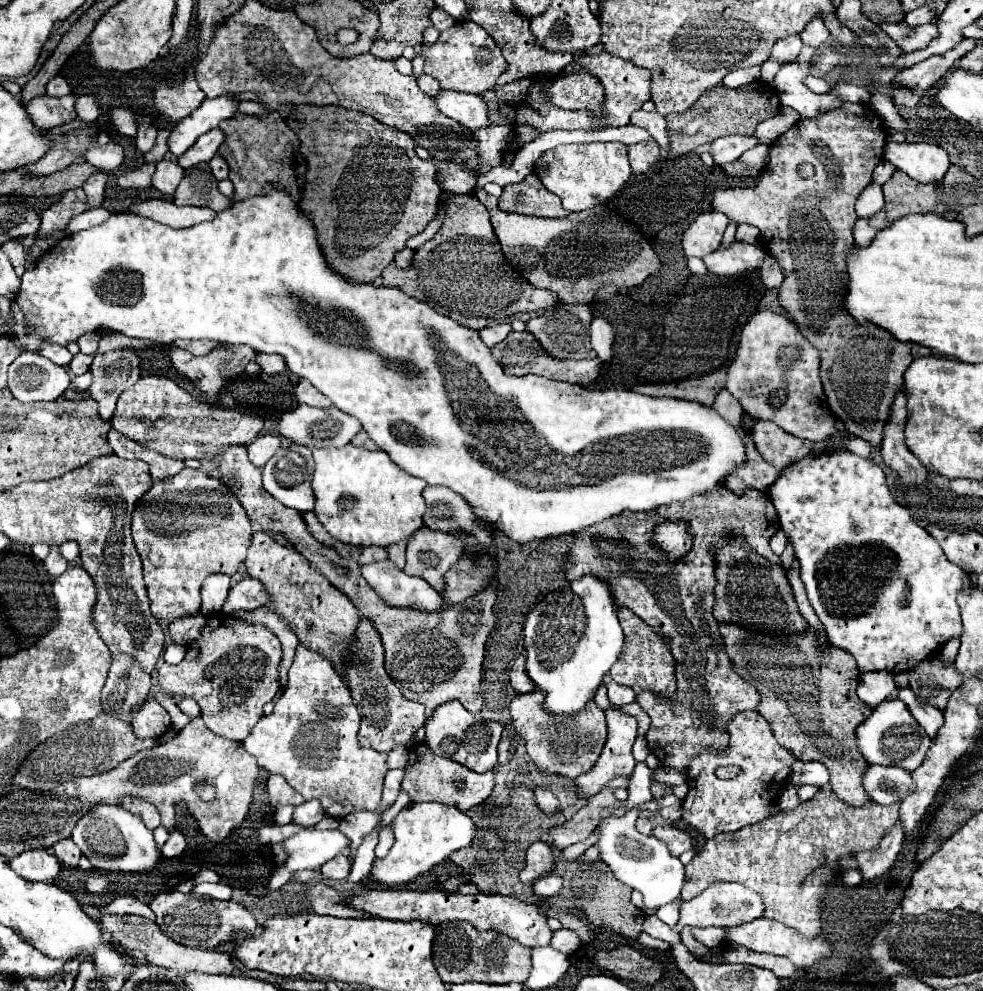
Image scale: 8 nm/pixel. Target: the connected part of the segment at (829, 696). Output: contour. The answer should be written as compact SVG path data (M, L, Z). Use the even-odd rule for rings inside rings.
M727 622L721 624L721 636L725 642L725 652L731 658L733 670L749 684L763 686L763 690L757 690L761 696L759 706L755 708L771 726L771 732L775 734L779 746L787 748L791 754L795 754L797 760L809 762L817 760L827 766L829 770L829 782L833 786L833 792L845 800L847 804L867 804L869 796L863 792L863 768L867 768L863 756L859 756L855 748L855 728L871 714L871 708L857 698L857 682L859 682L859 670L855 668L855 660L847 656L847 652L829 648L817 652L817 632L807 626L803 634L789 634L783 642L775 640L763 640L761 636L755 636L755 632L741 628L739 624Z

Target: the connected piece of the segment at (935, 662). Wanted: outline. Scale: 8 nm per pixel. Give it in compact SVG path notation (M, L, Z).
M927 658L915 668L911 674L911 690L919 696L919 700L945 710L949 696L963 684L963 676L955 668L955 664L943 664L939 658Z

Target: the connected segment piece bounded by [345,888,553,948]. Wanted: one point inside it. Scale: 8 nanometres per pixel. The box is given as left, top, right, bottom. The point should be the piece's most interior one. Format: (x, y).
(526, 923)

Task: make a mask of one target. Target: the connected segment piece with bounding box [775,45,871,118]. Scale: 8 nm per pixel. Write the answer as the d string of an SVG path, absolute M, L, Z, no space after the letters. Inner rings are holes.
M803 45L799 56L796 59L795 63L785 64L777 76L775 76L775 90L779 94L779 100L783 106L791 106L793 110L799 112L801 118L815 118L819 116L821 112L827 112L827 110L835 110L839 104L845 104L845 102L863 102L867 104L871 94L861 88L861 86L853 86L853 84L837 84L833 86L829 92L825 94L815 94L811 92L805 84L803 84L803 78L810 73L810 61L814 55L814 49L808 45Z

